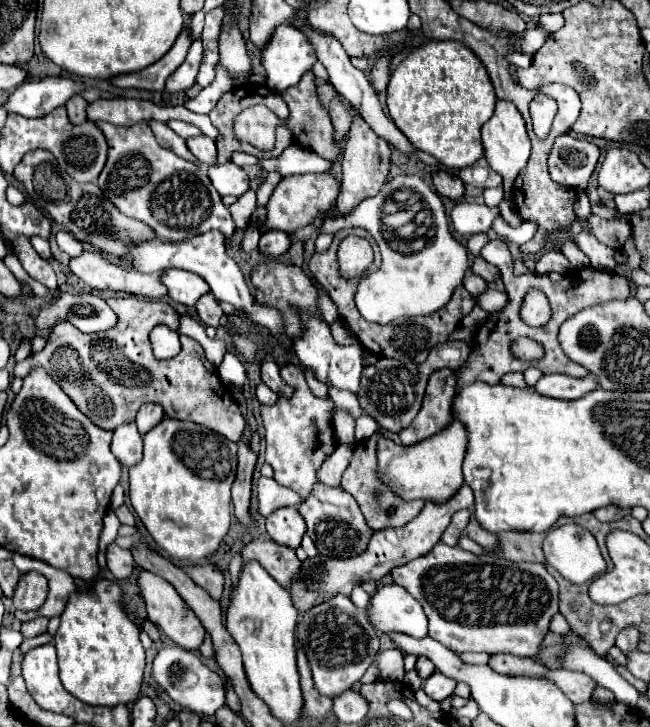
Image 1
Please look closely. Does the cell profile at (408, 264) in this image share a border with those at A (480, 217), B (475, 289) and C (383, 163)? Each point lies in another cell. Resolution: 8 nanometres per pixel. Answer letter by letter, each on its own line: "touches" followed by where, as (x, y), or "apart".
A: touches (449, 223)
B: touches (464, 278)
C: touches (367, 198)

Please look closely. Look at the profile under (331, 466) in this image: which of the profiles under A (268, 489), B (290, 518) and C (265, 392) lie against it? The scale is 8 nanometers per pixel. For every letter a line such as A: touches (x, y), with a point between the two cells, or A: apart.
A: apart
B: apart
C: apart

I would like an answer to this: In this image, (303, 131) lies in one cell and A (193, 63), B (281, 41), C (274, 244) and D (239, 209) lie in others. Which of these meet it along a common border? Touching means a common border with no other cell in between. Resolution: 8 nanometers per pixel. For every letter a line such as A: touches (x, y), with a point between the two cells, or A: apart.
A: apart
B: touches (297, 83)
C: apart
D: apart

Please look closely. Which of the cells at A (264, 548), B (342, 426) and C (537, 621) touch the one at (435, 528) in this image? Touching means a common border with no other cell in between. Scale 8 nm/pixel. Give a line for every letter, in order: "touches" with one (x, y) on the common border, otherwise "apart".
A: touches (296, 575)
B: apart
C: touches (413, 558)

